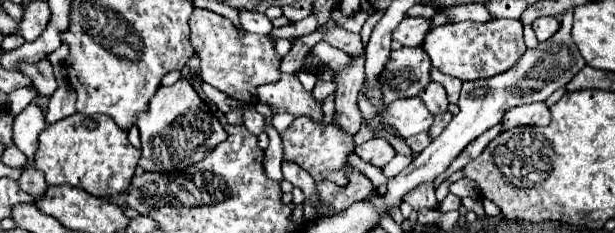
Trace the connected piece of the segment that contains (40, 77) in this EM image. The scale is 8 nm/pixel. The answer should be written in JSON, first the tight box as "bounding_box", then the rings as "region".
{"bounding_box":[22,59,58,97],"region":[[[46,59],[42,63],[36,63],[34,67],[22,67],[22,73],[26,77],[30,77],[30,81],[34,83],[34,87],[38,89],[38,93],[42,97],[50,97],[58,87],[52,65]]]}

